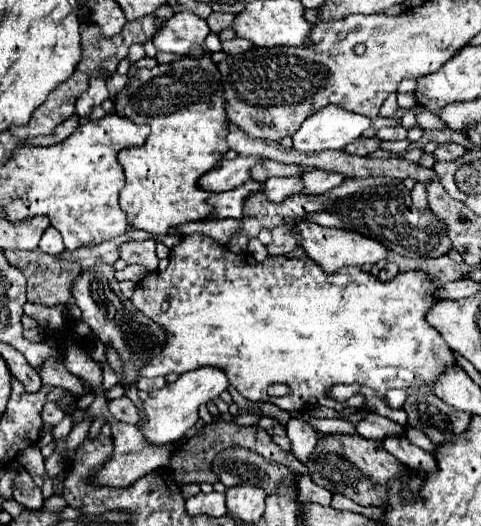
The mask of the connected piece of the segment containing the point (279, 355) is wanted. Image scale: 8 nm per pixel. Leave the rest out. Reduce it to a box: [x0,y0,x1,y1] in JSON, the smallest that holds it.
[132,233,460,411]

